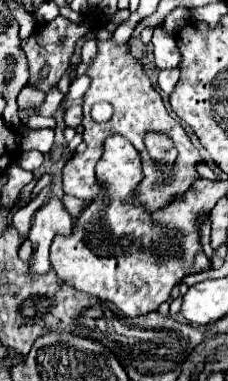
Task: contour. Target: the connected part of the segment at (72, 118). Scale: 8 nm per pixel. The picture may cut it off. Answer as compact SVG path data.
M70 105L70 107L66 107L64 123L66 123L66 125L80 125L80 121L82 121L82 107L80 107L80 105Z

